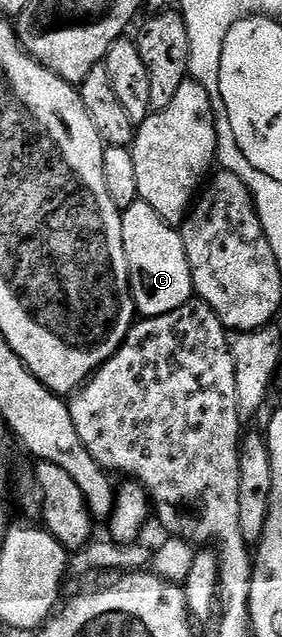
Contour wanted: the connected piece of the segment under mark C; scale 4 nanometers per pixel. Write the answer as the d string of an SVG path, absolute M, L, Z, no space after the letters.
M141 200L131 204L121 211L122 216L122 244L126 253L126 263L130 269L130 296L134 300L134 309L142 318L156 318L170 312L176 312L181 306L195 297L194 281L188 264L188 256L184 252L182 235L175 227L167 225L148 208L148 204Z

